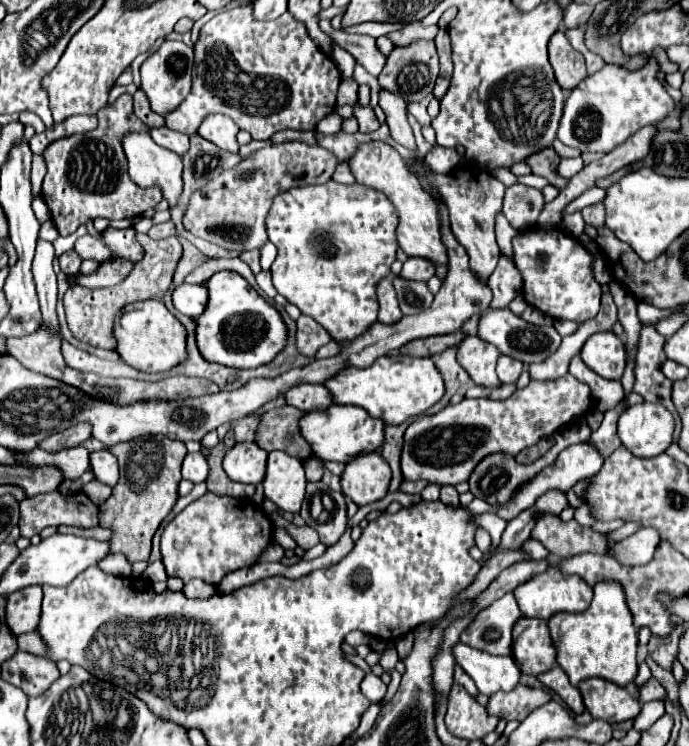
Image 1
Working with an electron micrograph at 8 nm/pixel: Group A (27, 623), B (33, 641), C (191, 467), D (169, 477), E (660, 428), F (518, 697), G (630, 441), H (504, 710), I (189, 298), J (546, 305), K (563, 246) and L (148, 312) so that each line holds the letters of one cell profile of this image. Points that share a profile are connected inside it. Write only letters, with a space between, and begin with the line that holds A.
A
B
C
D
E G
F H
I
J K
L

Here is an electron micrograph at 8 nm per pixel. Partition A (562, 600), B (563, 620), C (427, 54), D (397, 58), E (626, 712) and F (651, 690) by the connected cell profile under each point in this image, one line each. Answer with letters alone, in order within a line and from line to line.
A
B
C D
E
F

